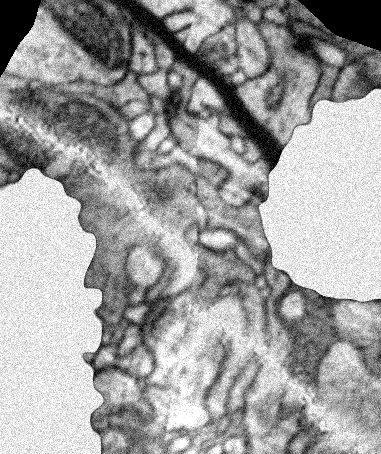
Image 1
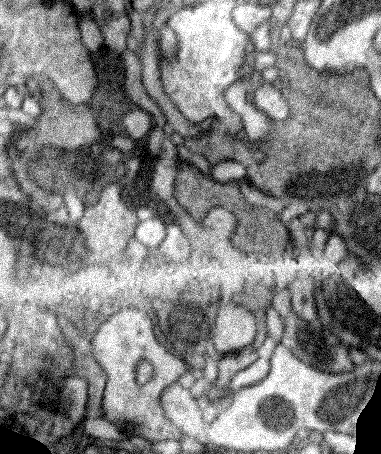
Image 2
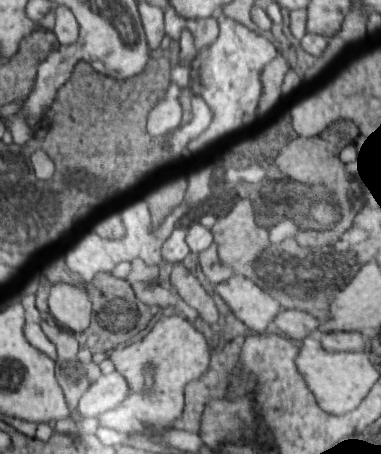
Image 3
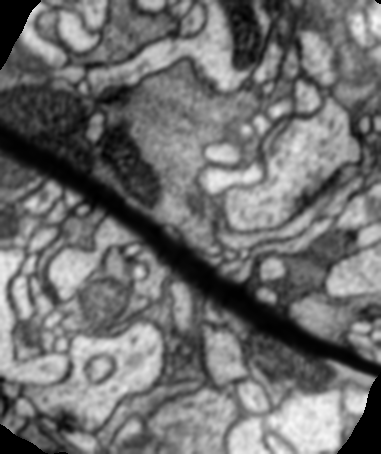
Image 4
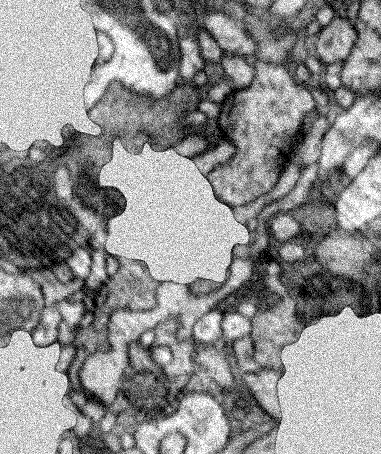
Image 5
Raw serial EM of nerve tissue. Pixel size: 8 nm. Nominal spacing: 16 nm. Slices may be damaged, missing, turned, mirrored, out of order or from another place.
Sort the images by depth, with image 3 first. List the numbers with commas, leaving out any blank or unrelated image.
3, 1, 2, 4, 5

